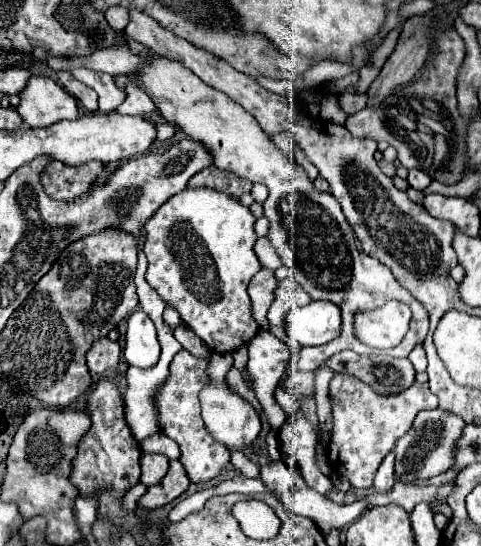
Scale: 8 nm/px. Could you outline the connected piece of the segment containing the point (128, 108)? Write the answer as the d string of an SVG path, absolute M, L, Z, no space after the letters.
M128 74L128 78L132 80L132 82L128 84L128 88L126 88L128 96L126 96L126 100L118 106L116 112L120 112L120 114L132 114L132 116L152 116L152 112L156 110L156 106L154 106L154 102L150 100L150 96L148 96L144 90L140 90L138 84L134 82L134 80L138 78L138 74Z

